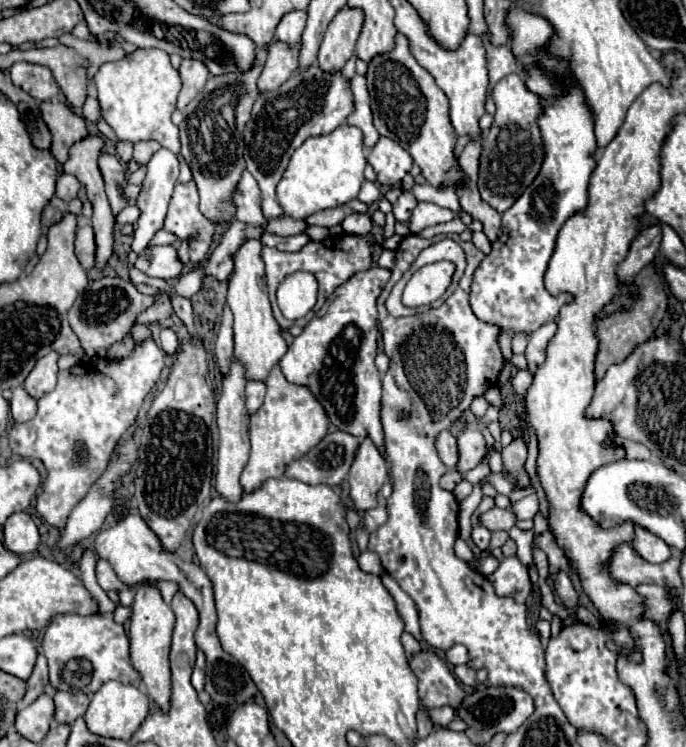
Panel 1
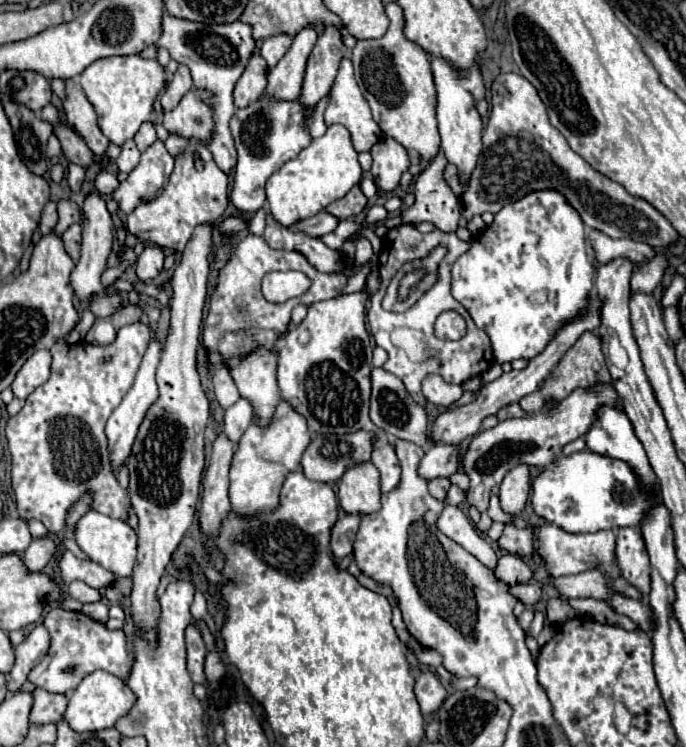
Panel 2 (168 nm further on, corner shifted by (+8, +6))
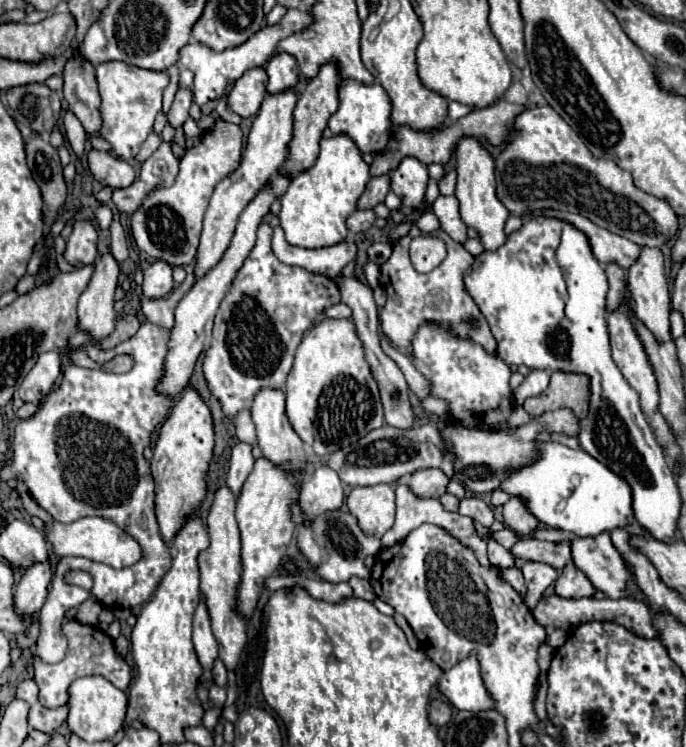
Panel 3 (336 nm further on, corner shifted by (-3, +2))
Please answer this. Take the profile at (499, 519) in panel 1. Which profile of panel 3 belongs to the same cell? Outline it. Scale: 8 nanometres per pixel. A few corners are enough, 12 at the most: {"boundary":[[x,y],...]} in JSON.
{"boundary":[[572,410],[510,430],[446,424],[456,478],[492,492],[540,450],[538,434],[578,438]]}

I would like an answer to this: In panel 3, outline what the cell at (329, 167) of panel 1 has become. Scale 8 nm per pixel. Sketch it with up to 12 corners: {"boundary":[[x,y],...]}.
{"boundary":[[348,134],[320,140],[316,162],[280,198],[288,244],[348,236],[368,182]]}

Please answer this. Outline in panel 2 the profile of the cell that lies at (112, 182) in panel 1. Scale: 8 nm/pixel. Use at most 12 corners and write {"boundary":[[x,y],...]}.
{"boundary":[[65,82],[67,124],[83,136],[97,162],[105,164],[109,140],[85,92]]}

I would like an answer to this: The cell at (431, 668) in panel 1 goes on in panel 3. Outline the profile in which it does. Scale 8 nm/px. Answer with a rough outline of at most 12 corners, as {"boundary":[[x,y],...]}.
{"boundary":[[432,700],[428,718],[434,726],[450,722],[452,708],[444,700]]}

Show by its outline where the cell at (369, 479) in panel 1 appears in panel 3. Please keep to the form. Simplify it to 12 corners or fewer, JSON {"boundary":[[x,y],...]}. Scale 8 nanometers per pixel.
{"boundary":[[390,484],[356,486],[346,500],[368,536],[382,536],[396,516]]}

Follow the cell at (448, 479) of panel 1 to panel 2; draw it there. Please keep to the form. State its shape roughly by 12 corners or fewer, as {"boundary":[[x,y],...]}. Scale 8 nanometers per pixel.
{"boundary":[[447,478],[429,482],[429,492],[437,500],[445,500],[449,486]]}

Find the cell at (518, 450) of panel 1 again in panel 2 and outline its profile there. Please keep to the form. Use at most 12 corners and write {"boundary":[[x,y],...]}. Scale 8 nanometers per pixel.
{"boundary":[[517,466],[499,486],[501,508],[521,514],[529,498],[529,470]]}

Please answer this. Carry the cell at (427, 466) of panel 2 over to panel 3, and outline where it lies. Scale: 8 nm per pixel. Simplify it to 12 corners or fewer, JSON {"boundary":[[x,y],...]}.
{"boundary":[[418,470],[406,482],[418,496],[440,498],[450,478]]}

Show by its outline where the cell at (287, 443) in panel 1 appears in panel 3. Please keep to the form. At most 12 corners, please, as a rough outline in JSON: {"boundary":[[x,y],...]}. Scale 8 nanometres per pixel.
{"boundary":[[260,456],[238,494],[238,610],[294,540],[298,472]]}

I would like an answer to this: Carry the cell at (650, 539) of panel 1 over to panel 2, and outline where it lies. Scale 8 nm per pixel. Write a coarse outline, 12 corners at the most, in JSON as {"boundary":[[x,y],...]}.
{"boundary":[[619,528],[615,560],[621,576],[649,598],[651,568],[637,528]]}

